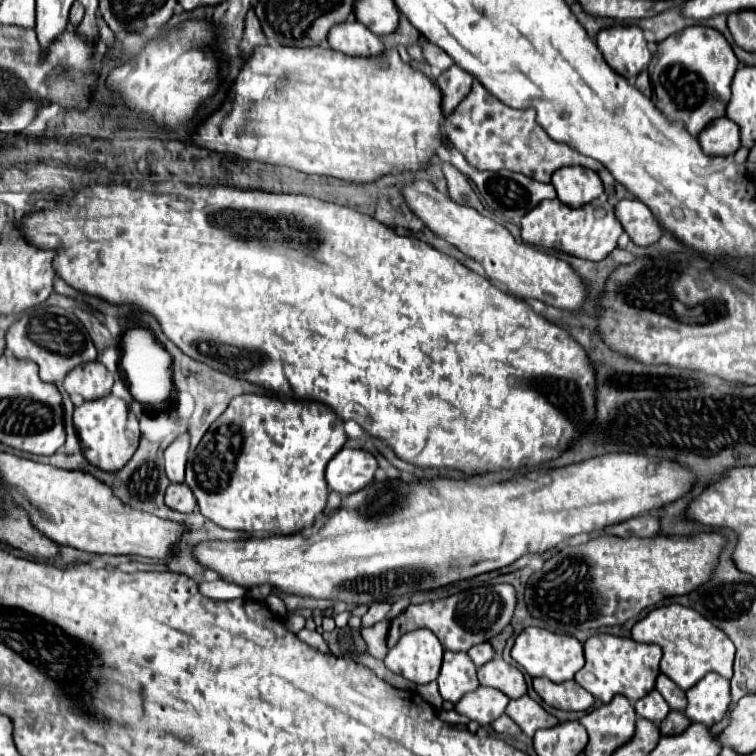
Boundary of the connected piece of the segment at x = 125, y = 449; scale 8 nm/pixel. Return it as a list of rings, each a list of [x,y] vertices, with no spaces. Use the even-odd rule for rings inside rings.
[[[112,395],[106,399],[98,399],[98,403],[82,403],[80,407],[76,407],[74,427],[88,463],[108,473],[120,471],[132,459],[140,443],[138,419],[130,415],[130,409],[122,399],[116,399]]]

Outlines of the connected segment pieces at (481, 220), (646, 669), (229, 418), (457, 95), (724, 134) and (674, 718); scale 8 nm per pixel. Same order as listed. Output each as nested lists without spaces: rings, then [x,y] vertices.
[[[430,181],[406,183],[402,187],[402,195],[410,211],[418,215],[424,221],[424,225],[430,227],[430,231],[434,231],[438,237],[458,247],[466,257],[478,261],[484,267],[486,277],[496,287],[512,295],[538,299],[562,309],[578,309],[582,305],[586,297],[586,285],[566,261],[546,255],[532,245],[526,243],[518,245],[506,227],[480,215],[472,207],[458,205],[452,197],[440,193]]]
[[[594,635],[586,639],[584,655],[586,665],[574,677],[578,685],[582,685],[602,703],[610,703],[612,697],[618,693],[626,695],[632,703],[636,703],[654,689],[656,675],[660,673],[658,663],[662,659],[662,649],[658,645],[646,645],[616,635]]]
[[[240,395],[234,397],[226,409],[226,413],[222,413],[210,427],[210,431],[204,435],[204,439],[200,441],[200,447],[196,451],[190,453],[190,463],[186,465],[186,485],[192,489],[200,513],[210,519],[212,523],[216,523],[222,529],[230,529],[230,531],[244,531],[250,535],[296,535],[300,533],[304,527],[310,527],[316,519],[318,513],[322,513],[322,509],[326,507],[326,497],[328,497],[328,487],[324,481],[324,469],[328,465],[328,461],[344,447],[346,443],[346,433],[342,429],[342,419],[328,409],[326,405],[316,405],[310,401],[280,401],[280,399],[272,399],[266,395]]]
[[[458,65],[450,67],[450,71],[444,71],[436,79],[438,89],[442,91],[442,113],[444,115],[450,115],[458,107],[458,103],[468,95],[472,81],[474,81],[474,77],[466,71],[462,71]]]
[[[728,117],[716,119],[698,135],[698,143],[706,155],[718,155],[718,157],[730,157],[740,149],[740,131],[734,121]]]
[[[670,711],[670,715],[660,723],[660,733],[662,733],[662,735],[678,735],[678,733],[682,733],[688,725],[690,725],[690,721],[688,721],[682,713]]]

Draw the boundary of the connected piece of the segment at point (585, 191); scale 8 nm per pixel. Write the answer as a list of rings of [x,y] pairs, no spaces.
[[[562,167],[554,171],[552,185],[558,199],[570,207],[582,207],[600,197],[602,181],[596,171],[586,167]]]

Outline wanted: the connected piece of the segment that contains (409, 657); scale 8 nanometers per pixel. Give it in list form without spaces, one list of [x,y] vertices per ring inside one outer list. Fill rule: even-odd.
[[[416,629],[400,637],[388,651],[384,663],[390,671],[406,677],[416,685],[436,681],[442,665],[442,645],[432,631]]]

